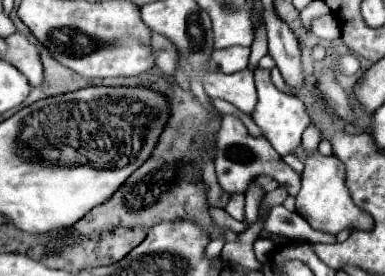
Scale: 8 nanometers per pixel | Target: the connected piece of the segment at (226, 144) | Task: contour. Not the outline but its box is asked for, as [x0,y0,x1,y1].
[216,115,300,195]

